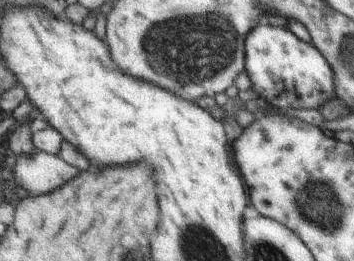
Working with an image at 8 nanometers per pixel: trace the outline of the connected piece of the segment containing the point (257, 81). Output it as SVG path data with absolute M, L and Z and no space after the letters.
M259 23L253 27L244 42L245 71L251 79L251 88L260 99L273 108L284 109L315 109L321 107L327 101L337 102L335 93L335 79L329 63L325 57L311 43L305 43L284 27L273 27L267 23Z

